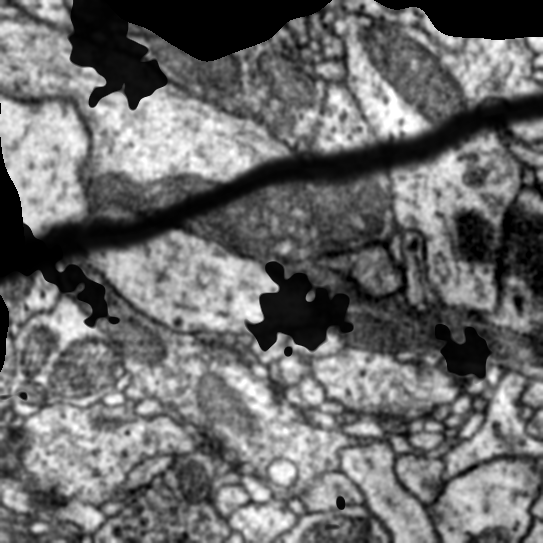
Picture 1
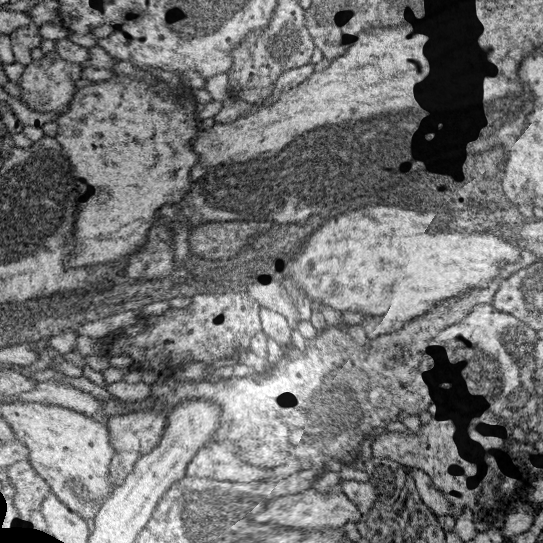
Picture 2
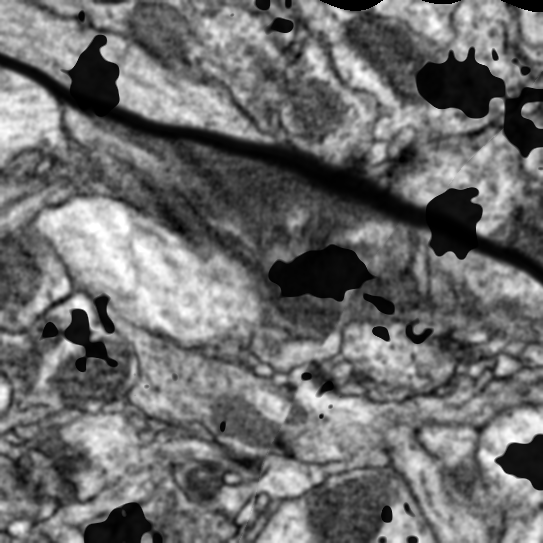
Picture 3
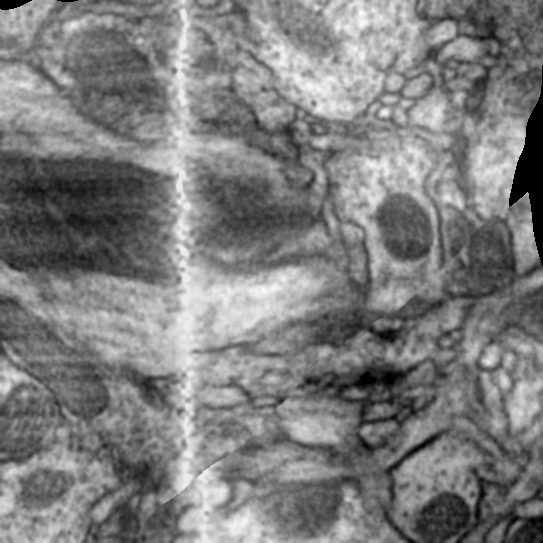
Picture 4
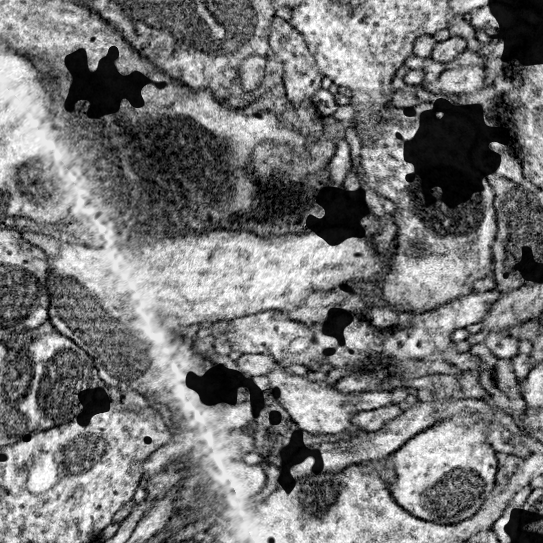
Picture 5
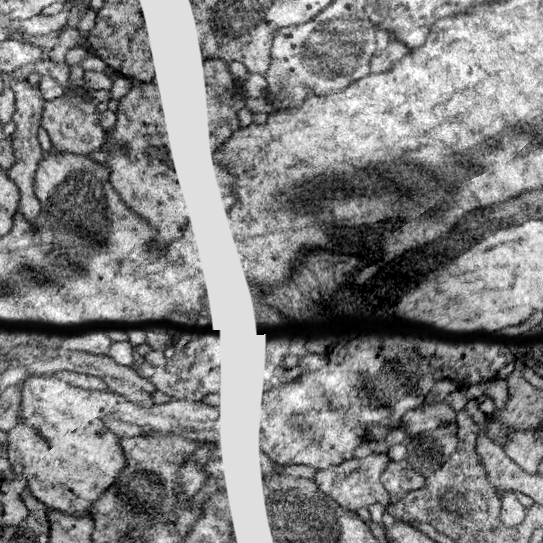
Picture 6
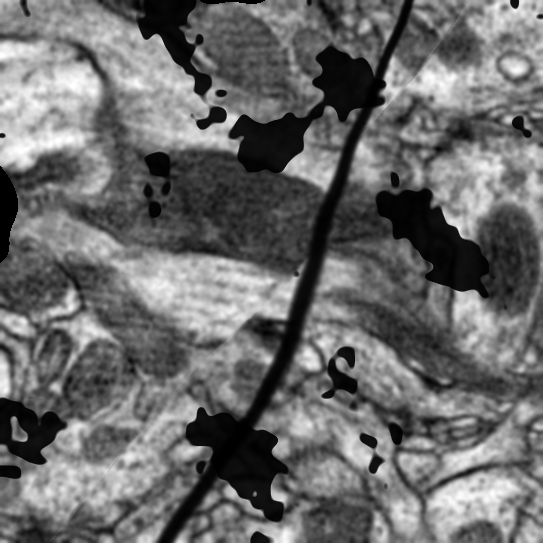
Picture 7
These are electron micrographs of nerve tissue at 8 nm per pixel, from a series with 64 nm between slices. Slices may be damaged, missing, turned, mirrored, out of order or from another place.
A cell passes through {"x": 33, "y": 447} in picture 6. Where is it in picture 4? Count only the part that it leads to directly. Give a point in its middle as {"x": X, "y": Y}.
{"x": 528, "y": 401}

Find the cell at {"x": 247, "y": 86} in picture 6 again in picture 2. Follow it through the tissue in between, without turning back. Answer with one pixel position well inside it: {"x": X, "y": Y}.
{"x": 216, "y": 85}

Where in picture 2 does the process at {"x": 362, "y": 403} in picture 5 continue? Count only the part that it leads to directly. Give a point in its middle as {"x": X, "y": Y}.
{"x": 138, "y": 392}

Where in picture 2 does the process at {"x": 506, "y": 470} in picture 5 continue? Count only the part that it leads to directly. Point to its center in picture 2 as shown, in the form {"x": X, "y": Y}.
{"x": 30, "y": 488}

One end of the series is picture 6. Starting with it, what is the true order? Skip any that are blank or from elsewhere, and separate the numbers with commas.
6, 3, 2, 1, 7, 4, 5

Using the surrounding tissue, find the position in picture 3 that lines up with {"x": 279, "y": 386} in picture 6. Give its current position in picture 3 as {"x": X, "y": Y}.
{"x": 373, "y": 402}

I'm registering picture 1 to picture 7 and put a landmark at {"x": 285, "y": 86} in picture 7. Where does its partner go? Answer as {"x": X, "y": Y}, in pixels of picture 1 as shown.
{"x": 252, "y": 110}

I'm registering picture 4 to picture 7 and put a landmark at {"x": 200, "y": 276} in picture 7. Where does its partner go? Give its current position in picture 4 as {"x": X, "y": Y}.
{"x": 99, "y": 299}

